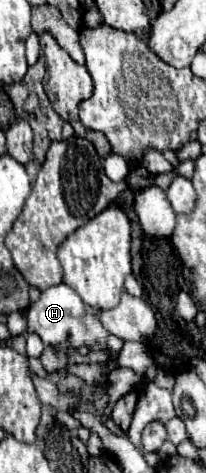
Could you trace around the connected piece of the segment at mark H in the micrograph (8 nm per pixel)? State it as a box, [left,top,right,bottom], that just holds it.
[26,282,122,352]

